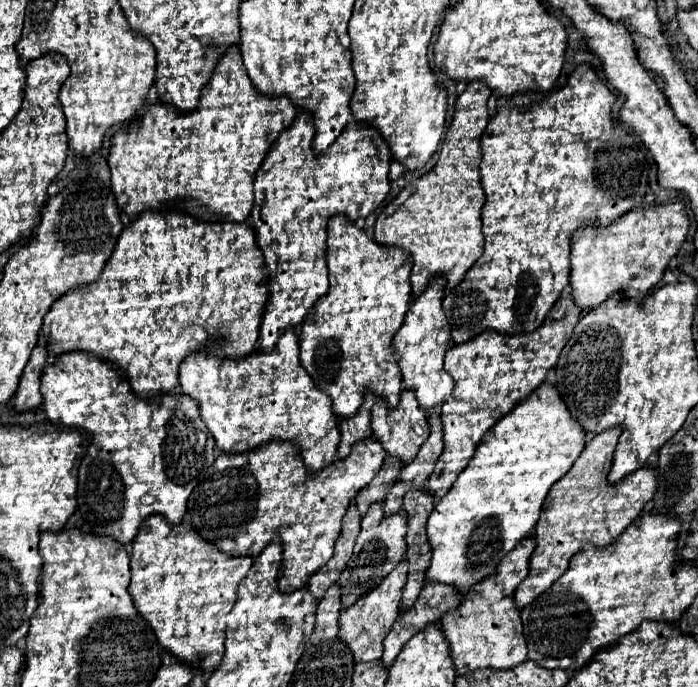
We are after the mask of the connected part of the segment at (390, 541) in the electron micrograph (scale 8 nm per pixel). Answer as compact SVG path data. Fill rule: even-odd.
M373 503L369 507L369 511L365 513L365 517L361 521L361 533L357 537L353 557L349 559L345 571L341 573L341 579L339 579L339 587L343 593L343 609L353 605L371 587L379 585L383 581L383 577L389 571L393 571L395 565L399 565L403 561L403 555L407 551L407 543L405 543L403 535L407 535L407 515L403 515L403 511L387 517L383 513L383 503Z

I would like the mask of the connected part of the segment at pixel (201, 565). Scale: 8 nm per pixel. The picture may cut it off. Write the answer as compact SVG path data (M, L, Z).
M149 515L149 519L141 523L139 533L133 539L129 595L133 597L137 611L155 629L155 635L163 649L189 665L201 667L203 671L213 671L217 669L225 653L225 615L233 609L237 599L237 587L245 579L251 565L251 557L235 559L235 555L223 555L223 551L211 547L207 539L197 535L191 523L169 525L163 515Z

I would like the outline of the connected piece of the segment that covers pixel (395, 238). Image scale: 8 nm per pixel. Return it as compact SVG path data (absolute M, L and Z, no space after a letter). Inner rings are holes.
M469 83L455 101L455 117L441 145L437 163L429 173L415 181L415 191L405 199L393 215L379 215L375 223L375 241L397 245L411 253L413 297L425 291L433 275L445 275L451 291L483 253L481 207L485 203L479 163L481 163L481 133L487 127L487 99L491 91L483 83Z

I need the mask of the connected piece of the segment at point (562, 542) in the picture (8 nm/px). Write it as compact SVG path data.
M619 427L595 435L571 467L571 471L563 479L559 479L559 483L555 483L555 487L549 491L547 503L543 505L543 515L539 517L539 523L535 527L537 547L531 557L529 575L515 591L515 603L519 609L539 597L547 587L551 587L553 581L557 581L567 571L571 557L581 549L581 545L613 543L621 535L621 531L633 523L645 503L651 501L651 495L655 495L655 491L659 489L657 471L647 465L627 475L623 483L615 483L615 487L607 483L611 455L617 441Z

